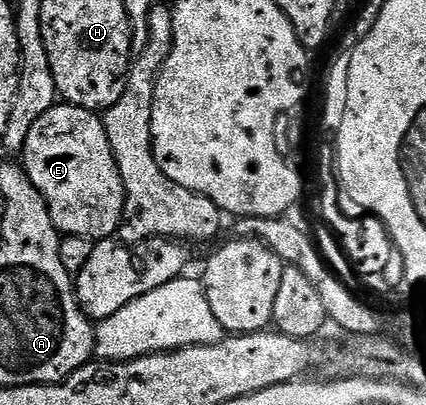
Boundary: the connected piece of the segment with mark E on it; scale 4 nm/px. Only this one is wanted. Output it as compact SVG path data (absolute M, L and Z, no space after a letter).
M56 103L33 123L33 131L23 144L21 164L33 187L43 193L60 234L85 235L96 243L118 234L127 196L98 112Z

